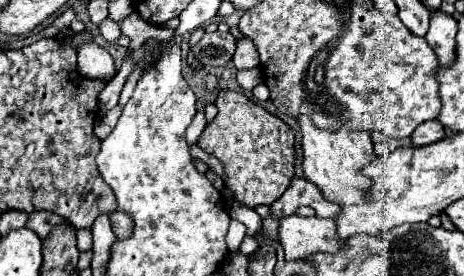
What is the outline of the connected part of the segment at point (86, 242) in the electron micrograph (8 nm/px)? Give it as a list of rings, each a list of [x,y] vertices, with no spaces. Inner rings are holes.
[[[79,229],[79,231],[77,231],[77,249],[79,249],[79,251],[89,251],[91,245],[93,245],[91,229]]]

